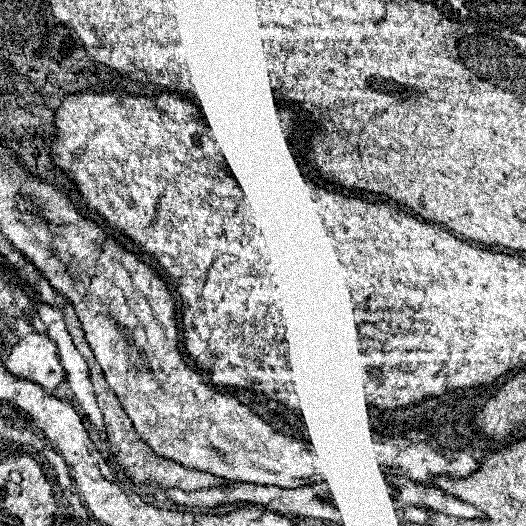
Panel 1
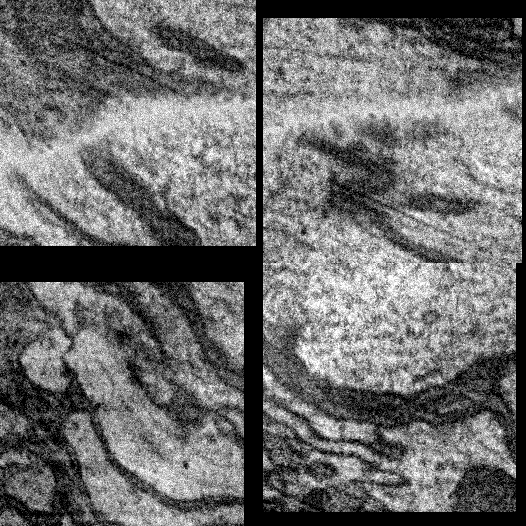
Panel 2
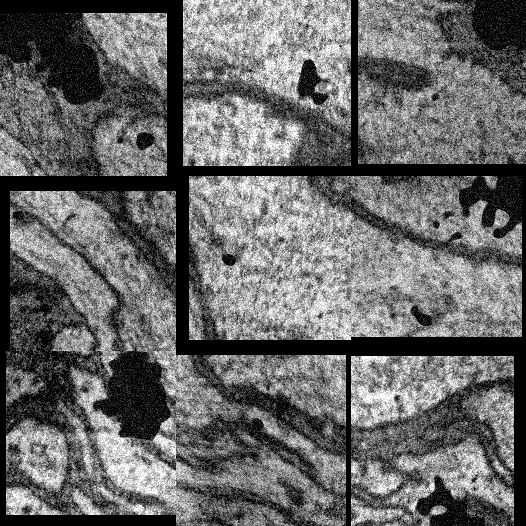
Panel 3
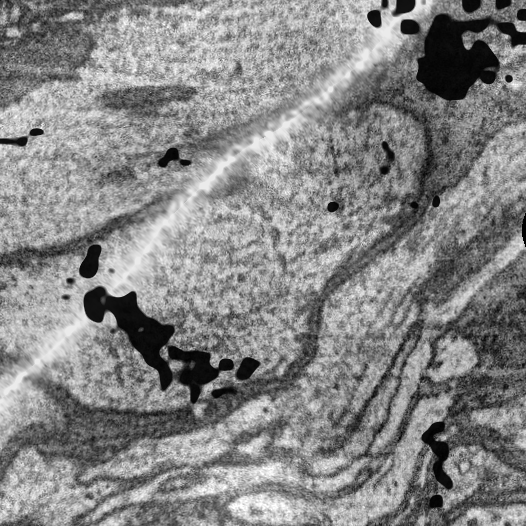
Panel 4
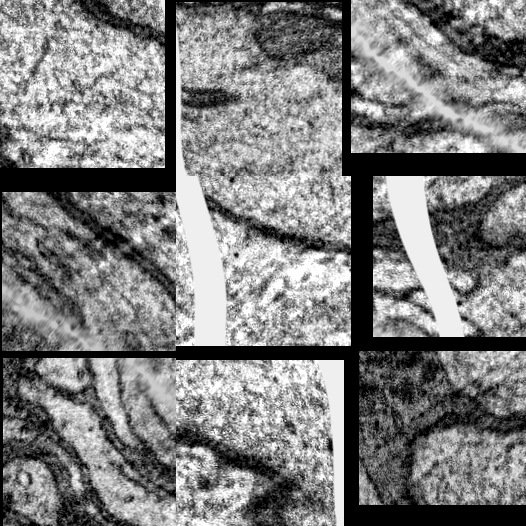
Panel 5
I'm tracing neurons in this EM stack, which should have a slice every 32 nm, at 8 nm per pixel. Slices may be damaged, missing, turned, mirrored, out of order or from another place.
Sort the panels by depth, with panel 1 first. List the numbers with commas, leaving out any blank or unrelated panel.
1, 5, 4, 3, 2

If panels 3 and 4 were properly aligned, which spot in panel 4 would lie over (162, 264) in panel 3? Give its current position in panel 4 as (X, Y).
(368, 252)

